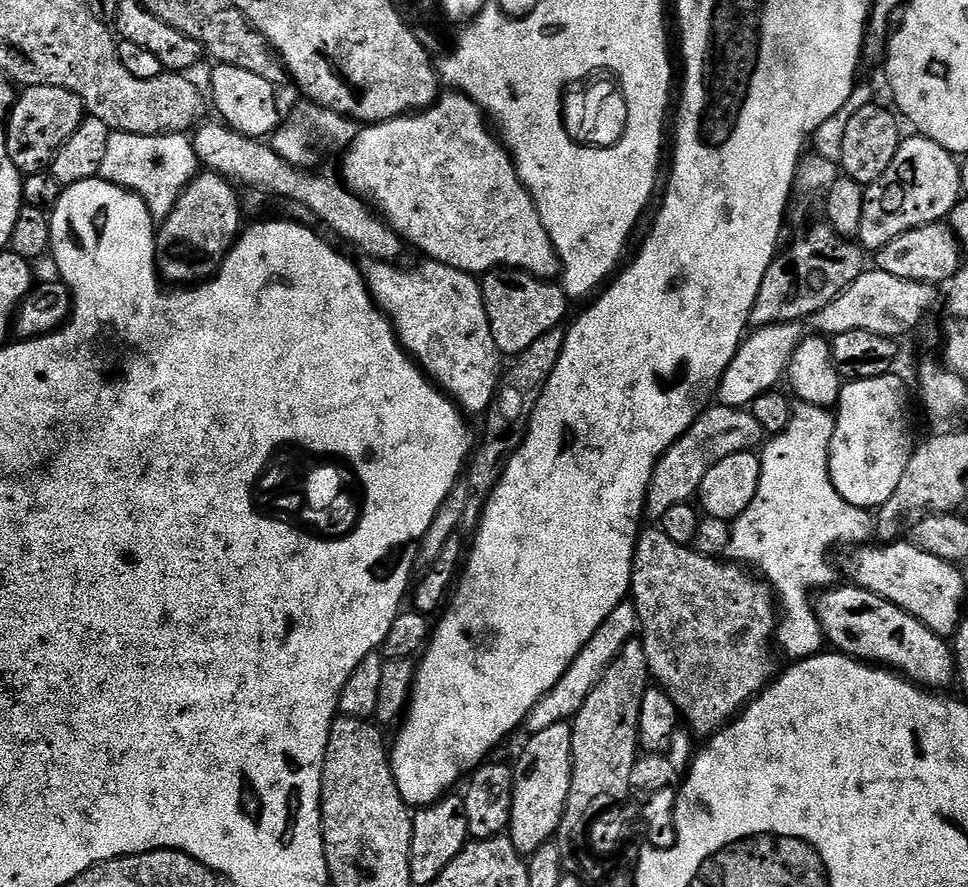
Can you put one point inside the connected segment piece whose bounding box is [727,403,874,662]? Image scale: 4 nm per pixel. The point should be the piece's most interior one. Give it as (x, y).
(797, 516)

